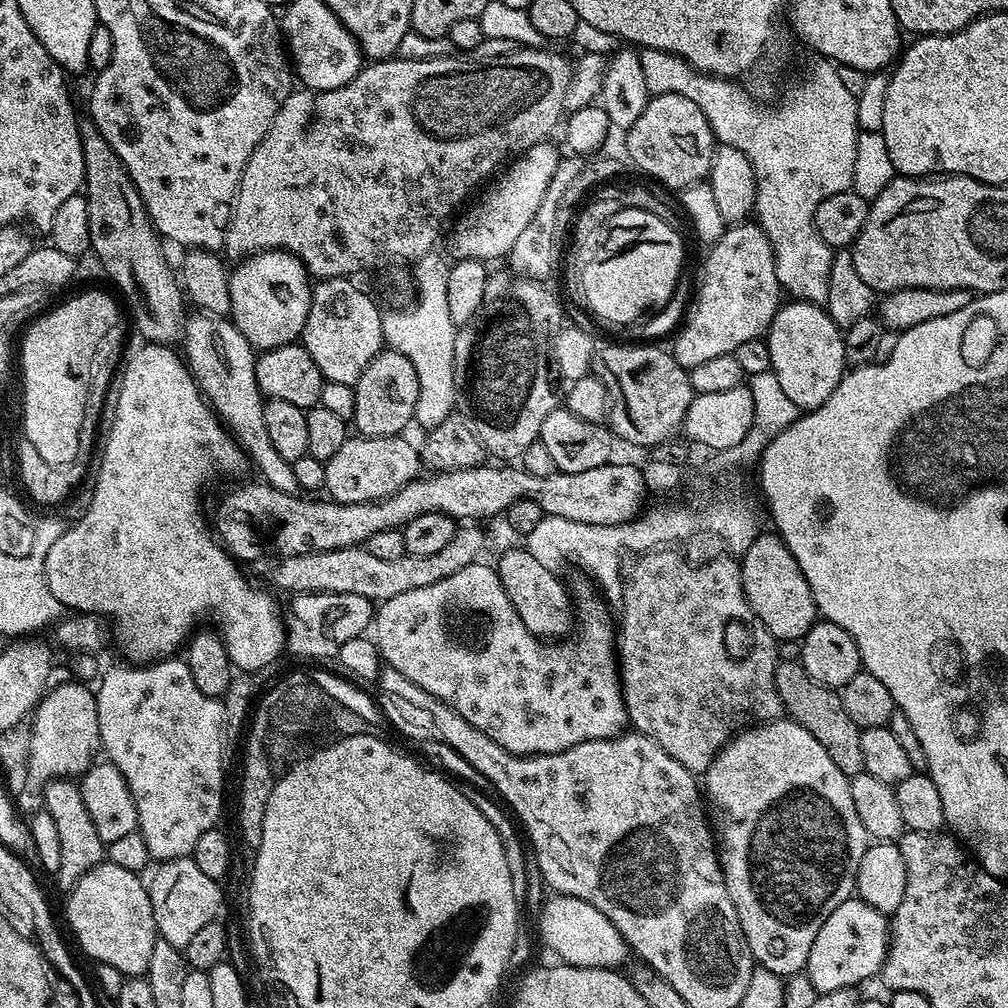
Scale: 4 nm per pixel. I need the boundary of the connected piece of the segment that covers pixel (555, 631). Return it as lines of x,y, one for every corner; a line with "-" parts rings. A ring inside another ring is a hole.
524,546
508,548
494,564
502,586
526,628
541,638
564,638
574,628
574,600
557,573
542,566

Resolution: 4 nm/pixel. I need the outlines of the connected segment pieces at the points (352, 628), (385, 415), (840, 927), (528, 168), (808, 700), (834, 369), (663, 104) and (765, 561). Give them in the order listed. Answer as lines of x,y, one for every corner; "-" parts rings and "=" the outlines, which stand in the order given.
306,592
293,595
289,600
292,601
288,608
286,604
283,613
286,648
296,656
309,656
312,660
320,660
323,656
335,657
344,643
363,637
374,624
373,601
358,594
=
382,350
370,366
362,370
354,387
354,418
350,424
359,435
370,438
399,436
408,423
413,423
418,406
418,370
414,370
414,362
410,362
406,354
=
850,898
837,906
830,918
822,922
814,946
810,946
810,958
806,975
816,993
856,988
863,980
875,977
888,953
890,920
885,913
874,910
864,900
=
552,142
530,146
530,150
515,157
491,181
492,189
467,209
468,216
461,215
455,221
456,229
455,224
451,229
453,257
456,260
485,262
493,262
492,260
498,259
499,256
500,259
507,257
514,242
518,242
522,230
526,230
530,218
534,218
538,206
544,201
544,195
550,186
550,178
554,178
557,159
558,153
=
796,658
781,659
777,663
774,686
778,690
778,698
782,702
787,719
801,724
810,734
814,734
814,738
822,742
822,750
830,754
834,766
838,766
838,770
842,770
844,776
851,778
864,771
860,737
862,730
854,722
854,718
846,714
846,706
842,706
842,698
837,689
814,682
814,678
806,674
806,670
=
805,300
785,303
768,327
766,339
770,346
771,372
798,410
815,410
834,394
846,371
844,337
842,329
821,305
808,304
=
662,94
651,97
638,122
626,130
627,159
637,164
648,176
653,176
668,188
683,190
692,184
707,181
708,171
718,147
716,135
706,122
706,114
698,110
698,102
682,98
682,94
=
771,535
757,536
739,561
742,586
754,614
758,614
762,626
770,630
775,640
799,642
811,630
813,624
817,623
816,603
794,554
790,554
781,536

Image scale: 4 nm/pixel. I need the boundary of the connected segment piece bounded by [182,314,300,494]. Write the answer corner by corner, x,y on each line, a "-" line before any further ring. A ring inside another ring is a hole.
211,314
195,315
189,315
185,319
182,352
192,377
196,379
196,385
204,393
205,400
212,405
213,412
236,437
251,467
256,467
260,471
259,479
274,486
274,490
299,493
300,487
298,478
294,478
292,461
282,458
282,454
274,450
270,434
266,430
266,397
260,392
256,377
257,349
253,348
251,342
236,329
231,319

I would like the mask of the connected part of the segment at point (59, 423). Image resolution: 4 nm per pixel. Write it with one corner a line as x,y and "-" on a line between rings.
84,292
53,312
52,309
45,311
28,329
32,332
32,337
25,342
31,444
40,448
40,454
46,455
50,465
65,464
81,455
80,439
84,436
84,419
88,416
88,395
103,397
113,383
116,359
124,344
124,320
119,306
106,293

